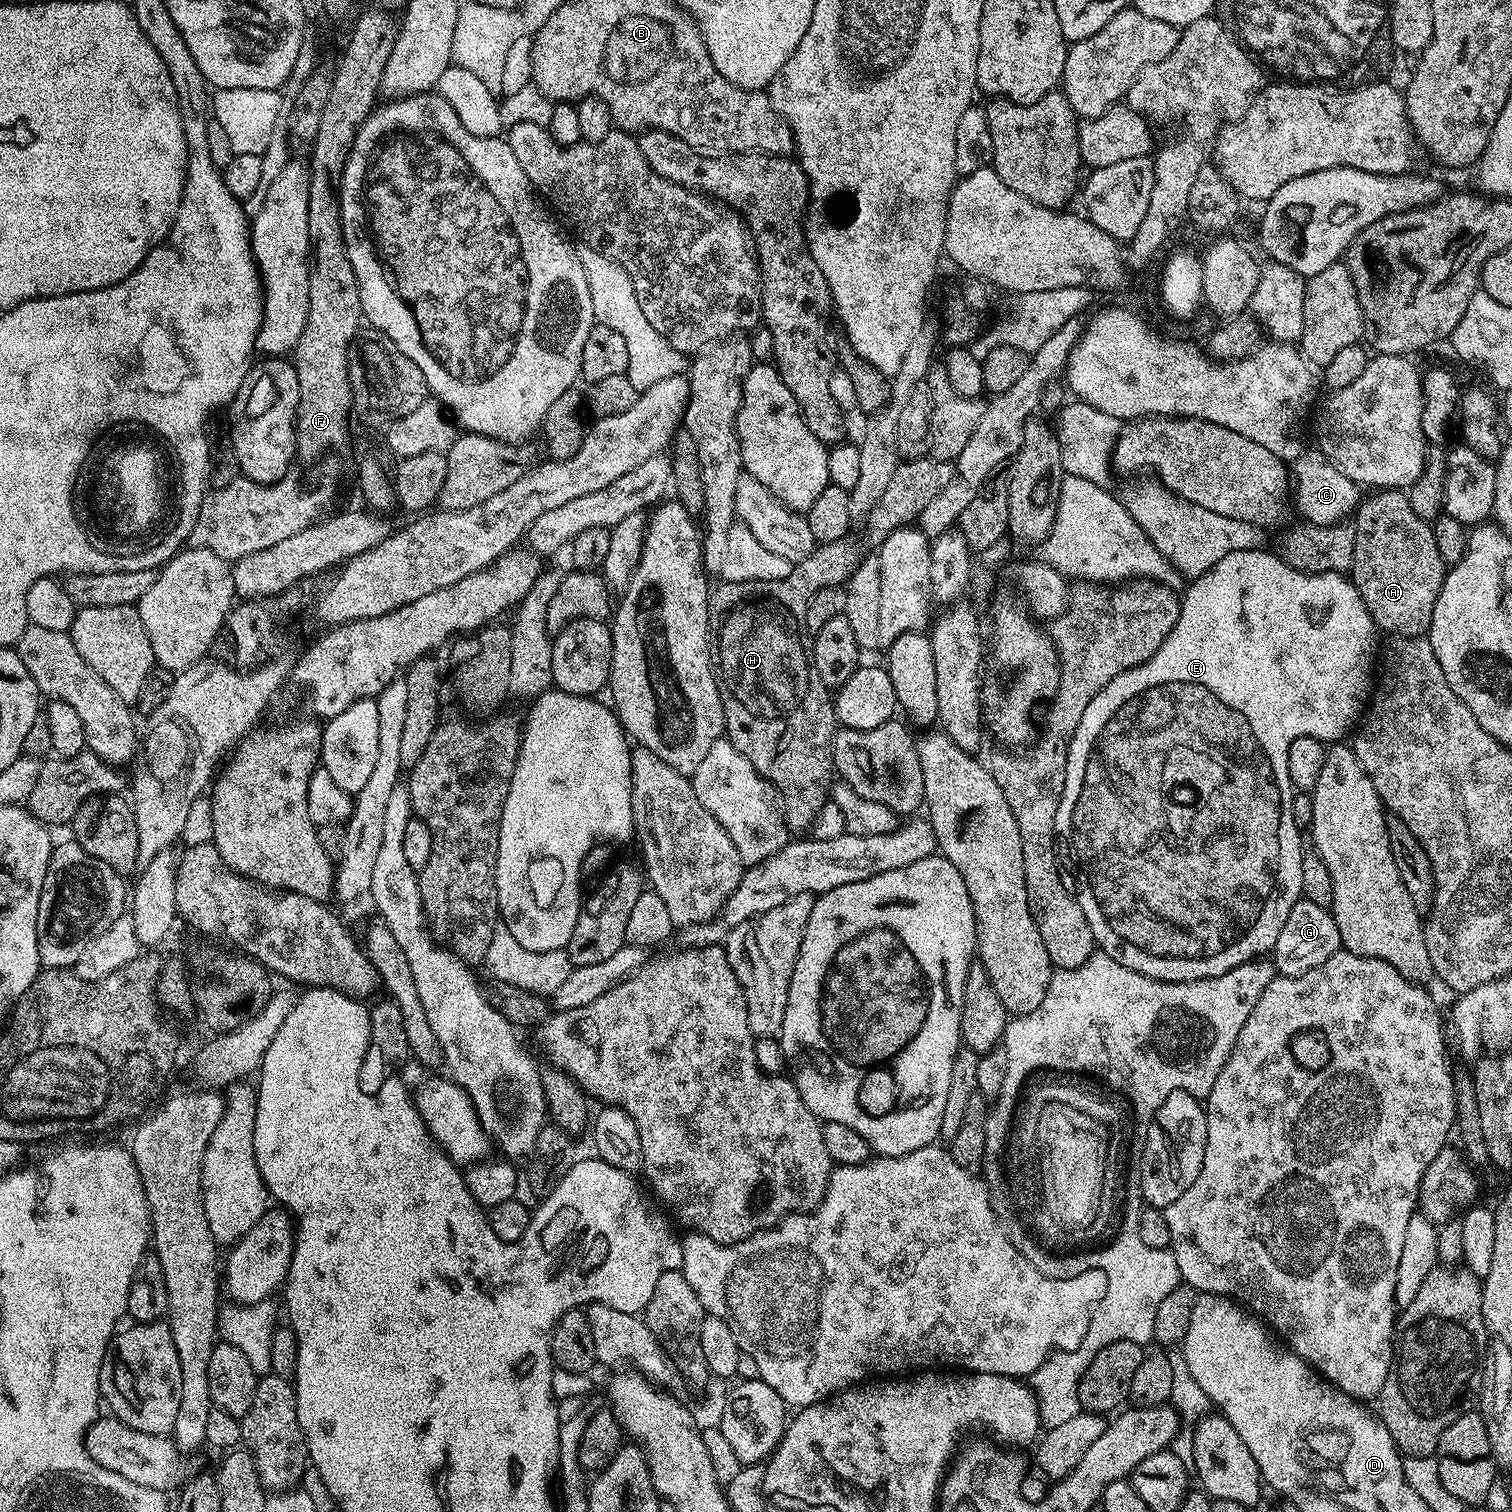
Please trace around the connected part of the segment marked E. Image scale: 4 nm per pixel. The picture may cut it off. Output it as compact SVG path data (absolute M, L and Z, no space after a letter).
M1255 548L1254 550L1238 550L1234 554L1226 554L1226 558L1222 558L1222 562L1215 564L1209 572L1202 574L1197 580L1191 581L1183 589L1180 617L1174 630L1170 630L1166 642L1162 642L1160 649L1149 660L1142 662L1137 668L1131 668L1118 674L1118 678L1114 678L1103 690L1094 694L1094 698L1090 702L1090 706L1086 706L1086 714L1082 714L1082 722L1078 722L1078 726L1074 730L1074 738L1070 742L1070 750L1066 758L1066 786L1062 790L1062 798L1056 815L1056 834L1063 851L1064 848L1068 851L1068 864L1072 867L1073 878L1076 879L1076 888L1074 884L1076 901L1078 906L1082 906L1082 914L1086 914L1086 922L1090 922L1090 930L1094 934L1099 951L1114 958L1114 962L1118 962L1130 970L1138 970L1138 974L1146 974L1155 980L1201 980L1211 976L1221 976L1238 966L1263 957L1275 949L1278 934L1282 934L1282 926L1286 926L1286 918L1290 918L1290 910L1302 898L1302 854L1305 849L1300 845L1302 832L1301 829L1294 826L1294 814L1292 813L1294 789L1290 782L1290 774L1286 770L1286 754L1290 750L1290 742L1294 742L1294 738L1306 738L1307 736L1325 742L1343 741L1357 727L1374 688L1372 659L1375 656L1377 659L1378 656L1378 648L1376 652L1378 629L1376 623L1370 618L1370 610L1366 610L1366 602L1362 602L1362 594L1358 594L1351 579L1338 572L1299 572L1296 568L1291 568L1285 560L1280 559L1275 551L1268 551Z

